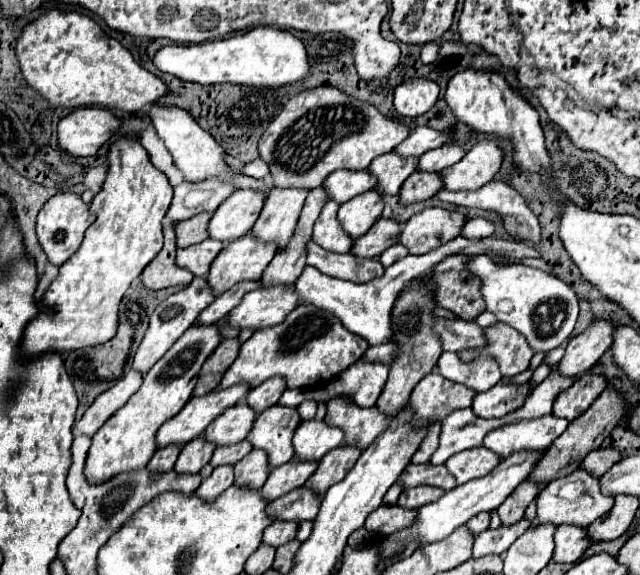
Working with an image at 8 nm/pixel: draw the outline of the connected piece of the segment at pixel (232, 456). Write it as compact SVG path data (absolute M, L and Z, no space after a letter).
M242 440L242 442L236 442L236 444L226 444L226 446L218 446L214 450L214 456L210 460L210 464L216 468L216 466L222 466L222 464L236 464L242 456L246 456L248 452L252 450L252 444L248 440Z

